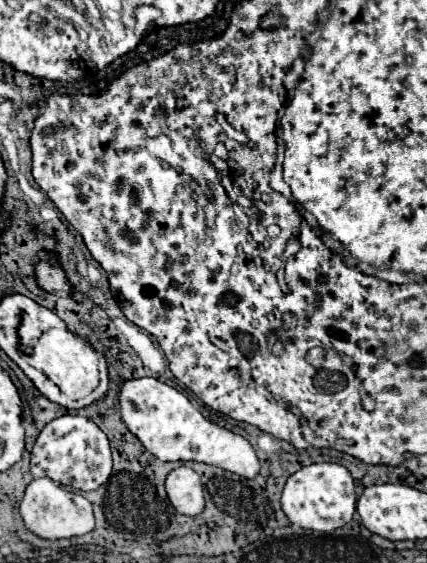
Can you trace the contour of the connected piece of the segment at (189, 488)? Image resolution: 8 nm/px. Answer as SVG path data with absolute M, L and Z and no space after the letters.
M186 466L172 470L166 478L166 492L176 508L176 512L186 516L196 516L204 510L204 490L200 476Z

